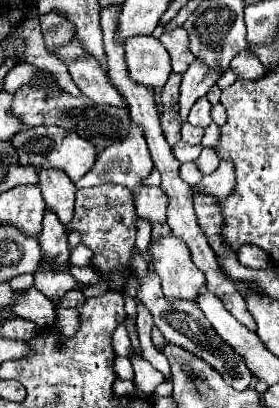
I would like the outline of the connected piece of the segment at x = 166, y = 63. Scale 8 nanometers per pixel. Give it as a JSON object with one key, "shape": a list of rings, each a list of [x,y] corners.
{"shape":[[[151,35],[127,39],[125,59],[129,77],[149,89],[163,87],[171,75],[171,57],[159,39]]]}

